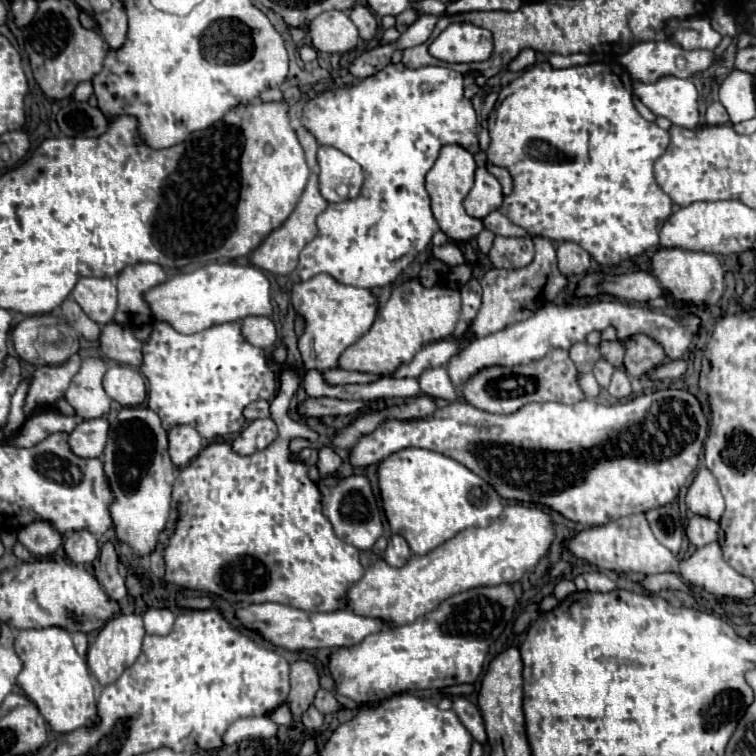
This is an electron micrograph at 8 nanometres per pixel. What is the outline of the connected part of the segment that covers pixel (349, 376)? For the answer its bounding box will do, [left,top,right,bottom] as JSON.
[323,368,381,384]

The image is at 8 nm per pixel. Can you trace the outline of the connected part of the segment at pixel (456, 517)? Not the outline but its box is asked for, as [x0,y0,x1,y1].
[379,448,501,556]

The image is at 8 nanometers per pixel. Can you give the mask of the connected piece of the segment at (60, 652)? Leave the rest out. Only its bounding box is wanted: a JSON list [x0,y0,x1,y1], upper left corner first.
[15,628,97,734]

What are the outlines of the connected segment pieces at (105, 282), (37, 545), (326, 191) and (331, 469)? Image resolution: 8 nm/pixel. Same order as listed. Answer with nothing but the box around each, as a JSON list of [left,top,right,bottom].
[[71,278,117,324],[17,520,63,556],[319,146,363,202],[317,446,341,478]]

